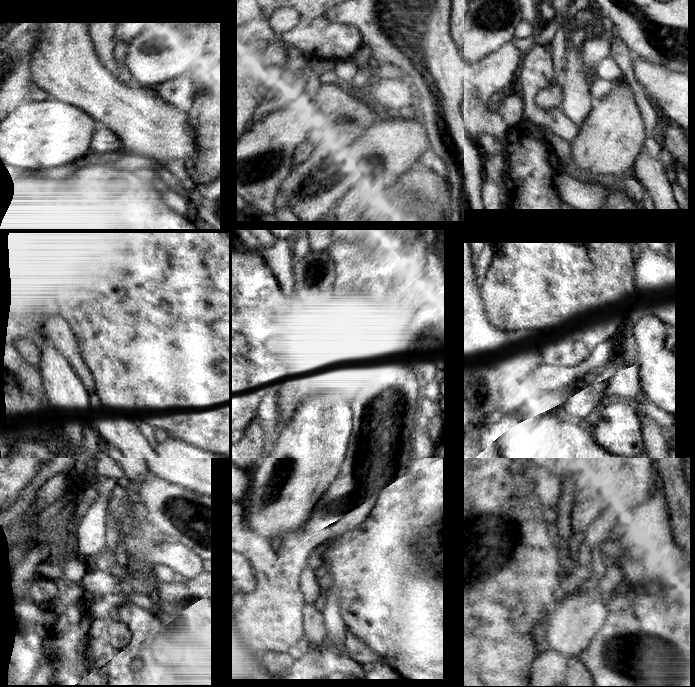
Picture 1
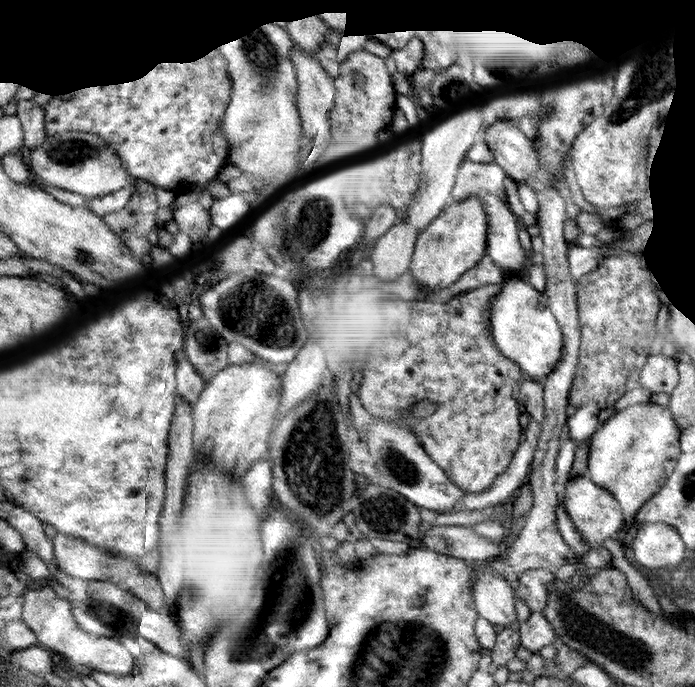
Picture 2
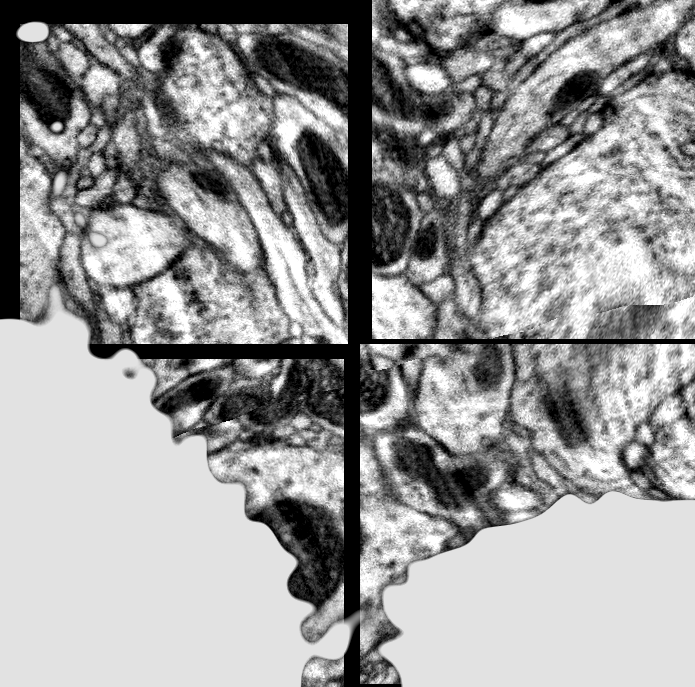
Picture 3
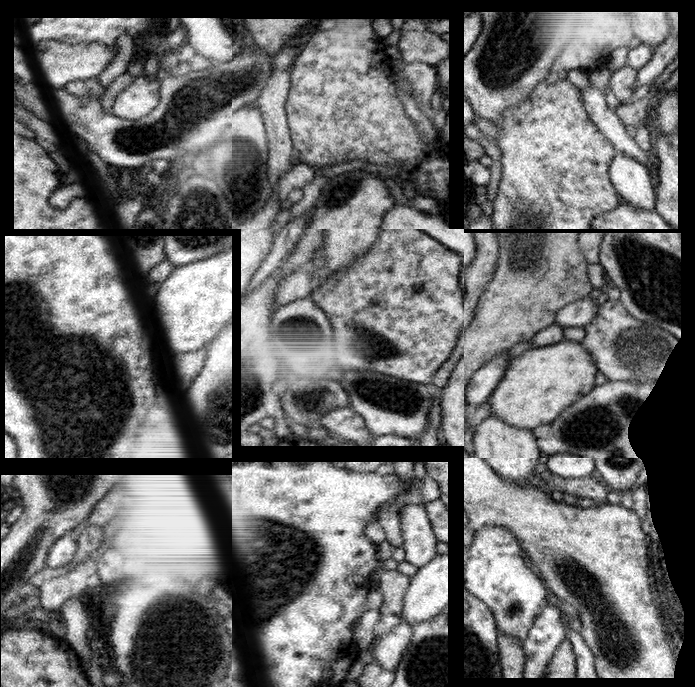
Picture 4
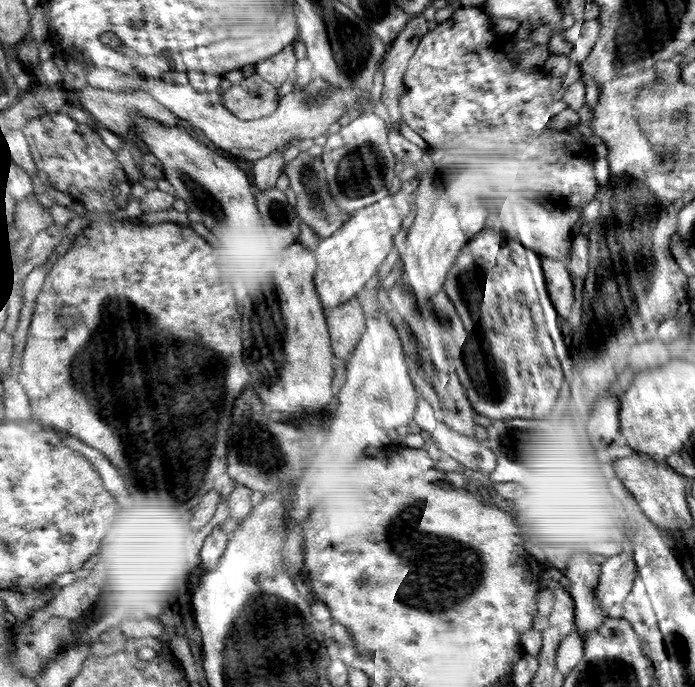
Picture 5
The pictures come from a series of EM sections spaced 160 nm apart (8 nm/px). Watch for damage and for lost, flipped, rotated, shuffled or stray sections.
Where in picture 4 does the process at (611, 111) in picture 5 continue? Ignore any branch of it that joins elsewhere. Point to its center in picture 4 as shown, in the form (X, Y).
(556, 181)

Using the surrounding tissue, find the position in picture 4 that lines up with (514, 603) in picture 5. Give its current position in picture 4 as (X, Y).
(340, 593)

